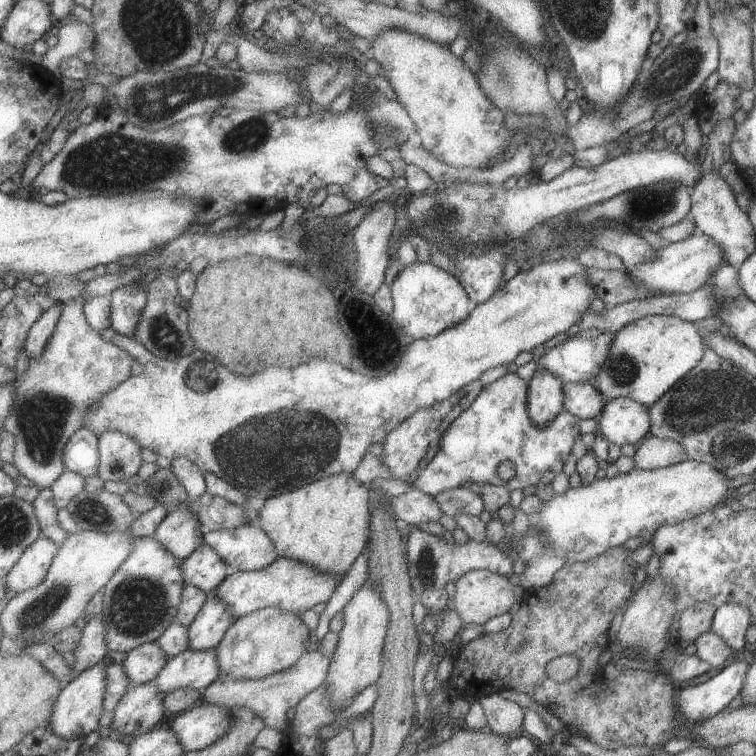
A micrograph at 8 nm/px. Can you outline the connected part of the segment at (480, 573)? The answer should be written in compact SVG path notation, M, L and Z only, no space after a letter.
M487 569L470 570L467 574L460 576L455 585L456 594L452 596L452 600L463 625L471 623L484 625L488 620L509 611L516 602L514 586L508 578L489 572Z

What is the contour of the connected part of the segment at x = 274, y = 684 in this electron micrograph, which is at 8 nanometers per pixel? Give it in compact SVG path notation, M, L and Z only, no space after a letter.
M318 648L314 652L308 652L289 670L264 679L234 679L222 675L210 689L204 690L204 702L228 708L236 705L249 707L262 715L269 727L285 733L292 722L288 718L290 708L297 709L304 698L327 684L333 661L334 656L330 658Z

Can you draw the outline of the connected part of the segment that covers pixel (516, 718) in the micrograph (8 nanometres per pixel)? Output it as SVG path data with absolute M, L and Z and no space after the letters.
M500 693L478 699L484 708L487 730L498 735L516 736L522 733L525 708L516 702L504 700Z

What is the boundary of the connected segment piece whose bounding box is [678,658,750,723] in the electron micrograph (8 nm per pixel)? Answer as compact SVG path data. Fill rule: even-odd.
M738 658L708 682L682 690L678 700L679 712L689 723L700 723L719 714L741 694L749 666Z

